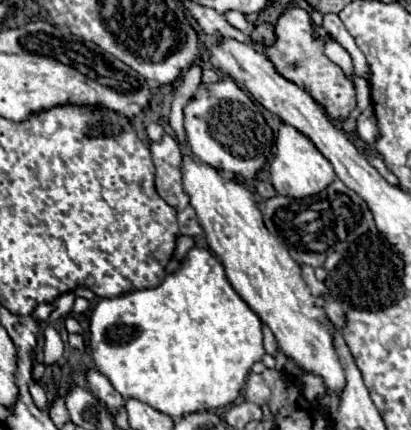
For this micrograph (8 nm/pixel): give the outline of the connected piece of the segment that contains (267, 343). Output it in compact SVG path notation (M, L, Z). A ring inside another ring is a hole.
M262 326L262 332L264 332L264 350L266 350L266 354L270 354L270 356L276 358L278 346L276 346L276 338L274 338L274 334L270 332L268 326Z

